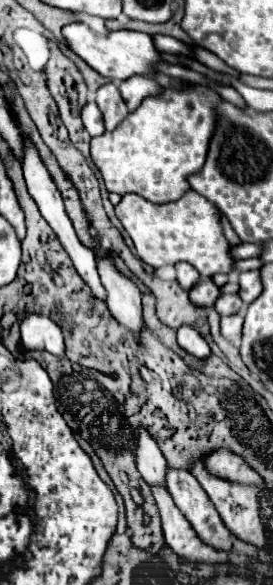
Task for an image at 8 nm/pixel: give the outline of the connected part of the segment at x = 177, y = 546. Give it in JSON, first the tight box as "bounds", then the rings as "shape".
{"bounds":[152,487,230,563],"shape":[[[152,487],[152,495],[160,509],[162,517],[162,531],[166,545],[184,561],[188,563],[230,563],[230,555],[216,551],[202,543],[186,517],[174,505],[170,493],[160,487]]]}

